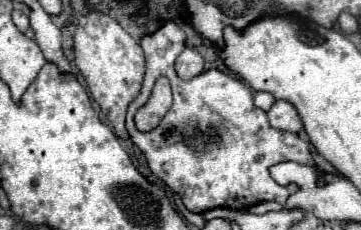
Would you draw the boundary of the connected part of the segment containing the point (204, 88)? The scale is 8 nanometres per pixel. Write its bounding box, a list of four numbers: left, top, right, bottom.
[125,20,317,214]

